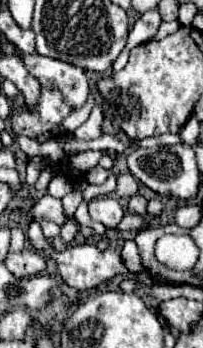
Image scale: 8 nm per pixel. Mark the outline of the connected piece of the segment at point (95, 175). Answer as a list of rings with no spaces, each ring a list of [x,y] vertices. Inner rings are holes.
[[[96,165],[86,177],[88,177],[88,183],[94,183],[94,185],[102,185],[102,181],[106,181],[108,177],[112,175],[112,169],[104,169],[100,165]]]

